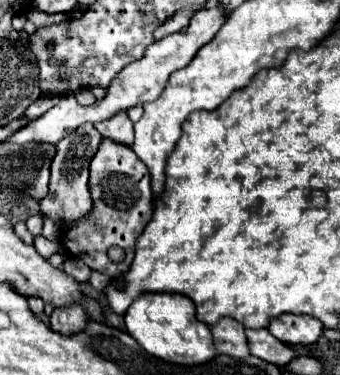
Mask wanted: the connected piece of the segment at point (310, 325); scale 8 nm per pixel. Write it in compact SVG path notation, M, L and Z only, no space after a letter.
M282 314L282 318L270 320L268 330L288 344L314 344L322 336L322 324L310 316Z

